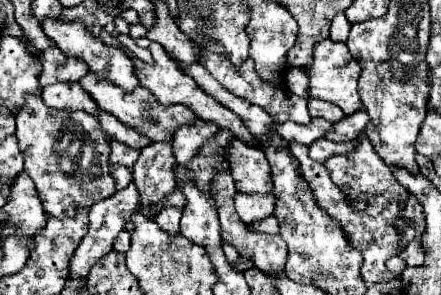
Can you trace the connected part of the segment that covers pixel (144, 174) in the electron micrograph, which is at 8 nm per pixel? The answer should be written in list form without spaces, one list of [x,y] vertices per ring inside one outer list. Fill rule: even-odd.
[[[171,140],[151,142],[141,150],[135,162],[133,182],[139,188],[141,204],[157,204],[167,192],[173,192],[175,182],[175,154]]]

